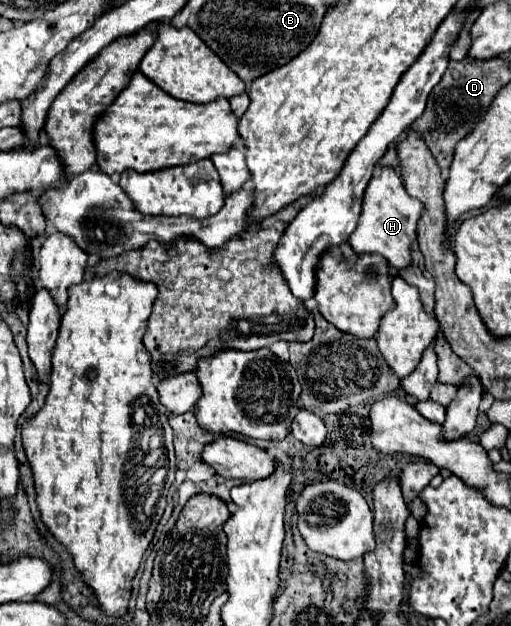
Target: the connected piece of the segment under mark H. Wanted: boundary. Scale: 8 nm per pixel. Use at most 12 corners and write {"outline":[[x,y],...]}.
{"outline":[[393,167],[371,177],[349,245],[411,263],[423,203]]}

